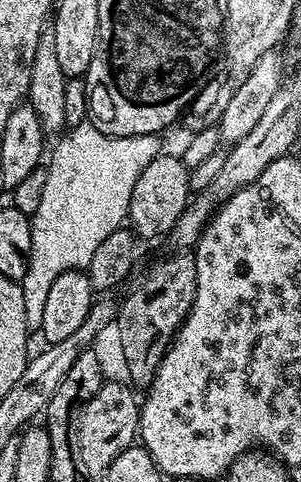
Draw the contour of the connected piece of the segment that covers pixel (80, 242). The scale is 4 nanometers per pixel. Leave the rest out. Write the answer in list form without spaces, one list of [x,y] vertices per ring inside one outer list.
[[[92,123],[74,125],[60,134],[57,146],[47,157],[47,184],[43,186],[43,199],[39,211],[31,215],[31,255],[27,275],[23,275],[20,287],[23,291],[23,307],[27,307],[27,323],[31,327],[40,326],[43,319],[43,307],[47,304],[47,291],[51,283],[72,269],[84,270],[91,263],[91,257],[98,250],[99,243],[111,232],[126,224],[131,203],[131,191],[135,191],[135,179],[143,175],[143,167],[151,163],[162,152],[163,146],[153,135],[138,137],[116,137],[103,135]]]

